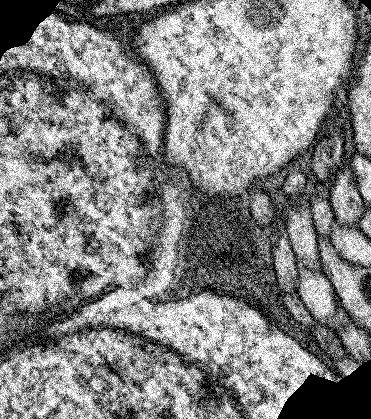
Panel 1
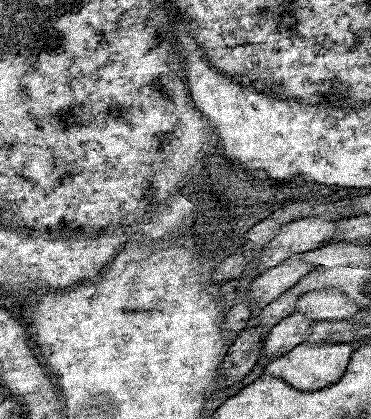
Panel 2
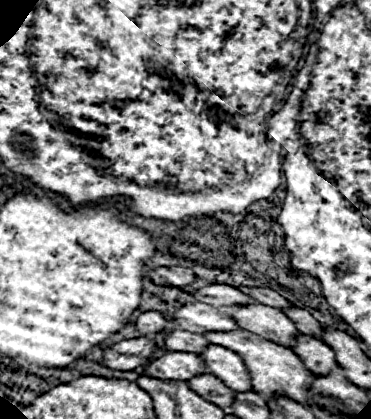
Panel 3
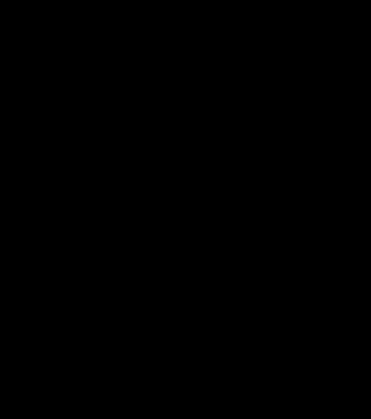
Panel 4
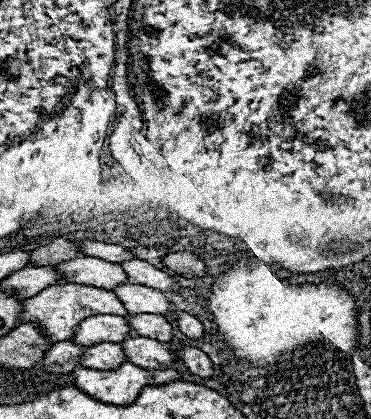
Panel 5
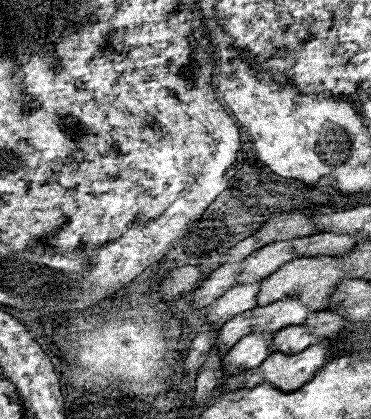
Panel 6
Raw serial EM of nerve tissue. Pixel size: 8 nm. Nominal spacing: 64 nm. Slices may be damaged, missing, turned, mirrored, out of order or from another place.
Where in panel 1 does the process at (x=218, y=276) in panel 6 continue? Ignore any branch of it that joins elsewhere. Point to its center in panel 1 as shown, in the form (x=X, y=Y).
(x=287, y=270)

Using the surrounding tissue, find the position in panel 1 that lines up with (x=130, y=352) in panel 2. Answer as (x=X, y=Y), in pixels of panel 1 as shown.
(x=246, y=71)

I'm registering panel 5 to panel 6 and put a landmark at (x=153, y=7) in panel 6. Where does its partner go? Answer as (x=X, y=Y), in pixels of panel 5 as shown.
(x=168, y=20)

